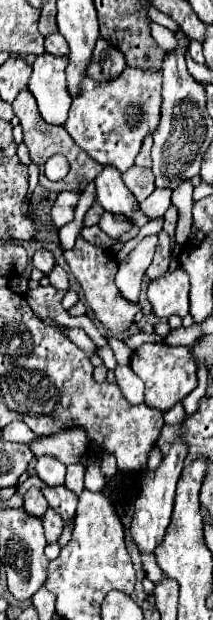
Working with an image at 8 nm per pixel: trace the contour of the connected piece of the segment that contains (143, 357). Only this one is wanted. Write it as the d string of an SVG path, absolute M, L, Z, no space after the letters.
M144 343L142 347L138 347L132 353L130 367L146 385L146 405L152 409L158 409L158 411L172 409L176 403L180 403L196 387L196 361L190 355L190 347L170 347L164 343Z

